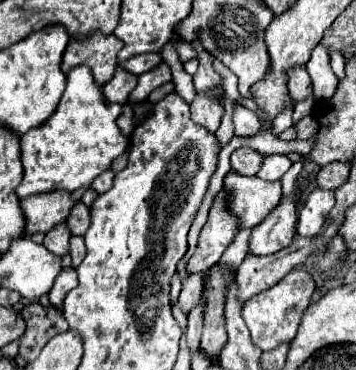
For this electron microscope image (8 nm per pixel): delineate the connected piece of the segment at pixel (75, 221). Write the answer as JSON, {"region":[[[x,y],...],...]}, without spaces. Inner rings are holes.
{"region":[[[82,201],[76,203],[76,207],[72,209],[66,225],[68,225],[72,235],[84,235],[90,227],[90,209]]]}

